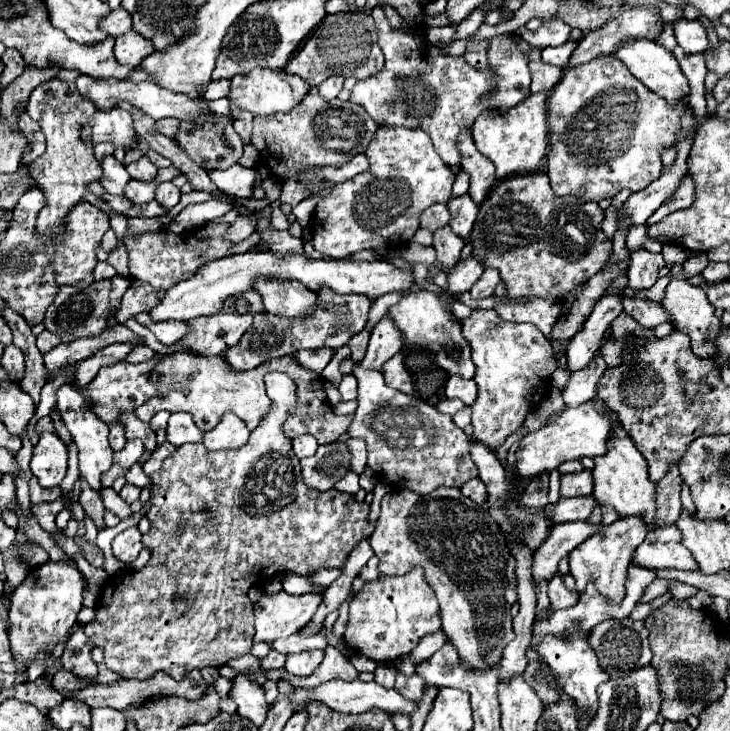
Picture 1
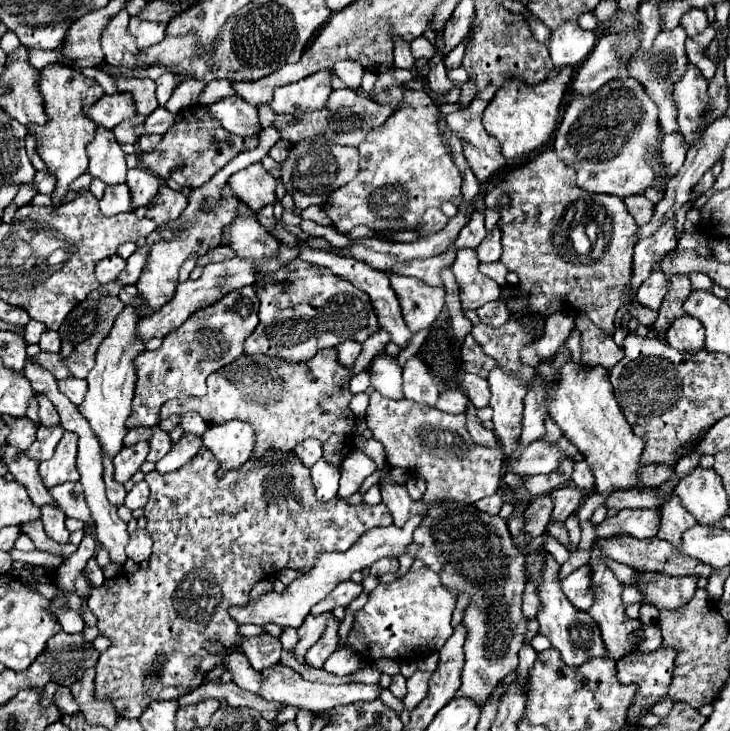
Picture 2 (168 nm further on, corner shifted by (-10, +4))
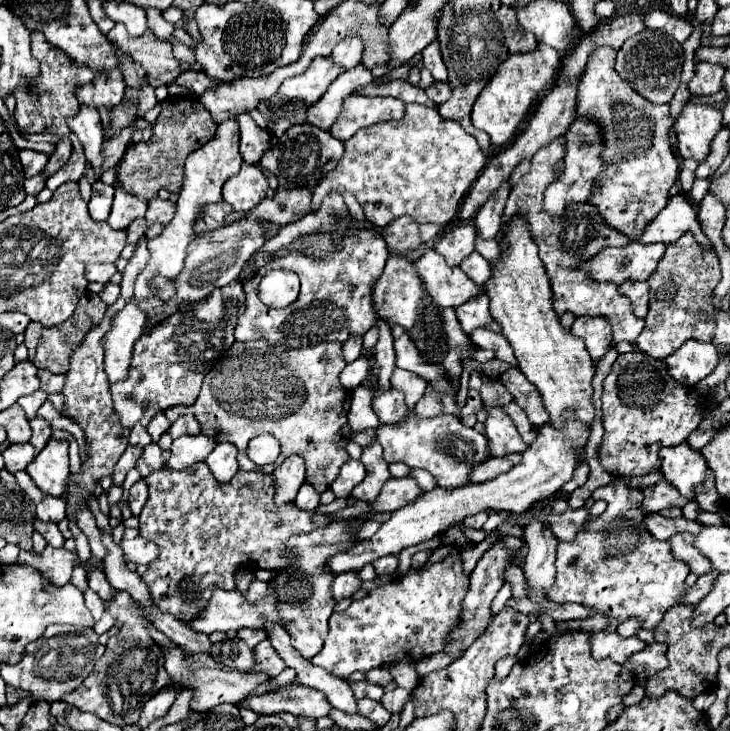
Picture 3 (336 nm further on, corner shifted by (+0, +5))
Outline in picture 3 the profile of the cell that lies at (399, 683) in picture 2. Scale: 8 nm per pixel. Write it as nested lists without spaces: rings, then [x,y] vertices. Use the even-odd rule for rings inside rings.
[[[396,687],[394,691],[384,693],[384,697],[382,697],[382,705],[384,705],[390,713],[402,713],[404,705],[408,703],[408,699],[410,699],[410,691]]]

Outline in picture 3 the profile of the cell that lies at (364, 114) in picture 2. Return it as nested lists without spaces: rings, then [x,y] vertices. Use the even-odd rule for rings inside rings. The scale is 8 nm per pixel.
[[[348,97],[344,111],[332,127],[332,135],[340,141],[348,141],[358,129],[404,117],[406,103],[394,97]]]

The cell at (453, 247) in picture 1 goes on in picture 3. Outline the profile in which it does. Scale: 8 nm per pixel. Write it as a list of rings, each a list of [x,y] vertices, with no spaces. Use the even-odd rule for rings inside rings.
[[[480,295],[478,299],[472,299],[464,305],[460,305],[456,309],[456,315],[458,315],[458,321],[464,329],[464,333],[472,333],[474,329],[478,327],[486,327],[488,323],[492,323],[492,315],[488,311],[488,297],[486,295]]]

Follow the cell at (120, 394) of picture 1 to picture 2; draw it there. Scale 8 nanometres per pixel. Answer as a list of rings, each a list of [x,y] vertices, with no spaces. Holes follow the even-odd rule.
[[[254,286],[232,290],[216,304],[198,310],[182,326],[172,330],[164,344],[154,352],[142,352],[136,360],[136,392],[132,400],[132,414],[126,428],[158,424],[160,406],[178,396],[202,396],[206,392],[208,374],[232,364],[244,354],[244,340],[258,326],[258,298]]]

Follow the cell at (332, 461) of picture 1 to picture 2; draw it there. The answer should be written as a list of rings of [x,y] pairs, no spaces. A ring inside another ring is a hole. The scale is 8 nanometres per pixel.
[[[320,458],[310,468],[310,472],[312,472],[312,482],[316,486],[316,498],[320,498],[324,502],[336,498],[338,480],[340,480],[340,468],[336,468],[330,462],[324,462],[324,458]]]

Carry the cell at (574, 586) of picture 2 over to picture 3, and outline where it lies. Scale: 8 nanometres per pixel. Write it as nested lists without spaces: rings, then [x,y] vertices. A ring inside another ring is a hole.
[[[614,479],[612,483],[598,487],[592,493],[592,499],[604,499],[608,503],[608,507],[600,517],[588,519],[588,525],[582,529],[582,533],[576,537],[574,543],[572,541],[558,543],[556,581],[546,591],[546,599],[554,601],[554,603],[580,603],[580,605],[596,609],[598,613],[608,617],[606,631],[616,631],[616,627],[630,617],[636,617],[644,629],[654,631],[656,625],[660,623],[662,615],[670,607],[678,605],[678,597],[688,589],[684,581],[690,573],[690,567],[684,561],[674,559],[668,541],[654,539],[650,535],[650,531],[646,529],[644,519],[646,519],[648,511],[638,509],[638,505],[642,505],[640,489],[630,489],[630,487],[626,487],[626,483],[622,483],[622,479]]]

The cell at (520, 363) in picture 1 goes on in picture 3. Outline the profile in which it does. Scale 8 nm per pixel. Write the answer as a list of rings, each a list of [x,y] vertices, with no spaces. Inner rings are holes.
[[[488,407],[490,415],[486,419],[486,439],[492,457],[504,457],[508,453],[524,453],[526,443],[516,431],[512,419],[500,407]]]

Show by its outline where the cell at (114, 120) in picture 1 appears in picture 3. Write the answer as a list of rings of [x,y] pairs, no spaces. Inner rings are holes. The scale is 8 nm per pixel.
[[[114,69],[114,73],[102,73],[102,77],[94,77],[90,85],[80,85],[78,101],[94,107],[114,107],[122,101],[124,91],[124,77],[118,69]]]

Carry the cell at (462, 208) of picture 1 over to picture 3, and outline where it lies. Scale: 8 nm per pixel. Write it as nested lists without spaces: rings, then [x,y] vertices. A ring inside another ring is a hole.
[[[470,223],[456,225],[454,229],[446,231],[440,239],[438,245],[434,245],[434,251],[438,251],[448,265],[460,265],[464,257],[468,257],[474,251],[474,237],[476,231]]]

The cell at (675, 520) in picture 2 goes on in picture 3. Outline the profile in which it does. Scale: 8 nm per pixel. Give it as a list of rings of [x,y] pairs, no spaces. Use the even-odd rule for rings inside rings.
[[[678,533],[670,539],[672,545],[672,553],[676,559],[686,561],[686,565],[692,569],[692,573],[706,575],[712,571],[710,561],[706,561],[706,557],[702,557],[702,553],[694,547],[694,537],[690,533]]]

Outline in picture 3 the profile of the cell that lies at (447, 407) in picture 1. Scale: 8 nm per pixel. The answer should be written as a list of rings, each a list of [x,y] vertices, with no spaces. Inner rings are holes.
[[[426,393],[426,395],[414,405],[414,413],[416,413],[418,417],[424,417],[424,419],[434,417],[434,415],[440,415],[440,413],[442,413],[442,403],[440,403],[440,399],[438,399],[436,395]]]

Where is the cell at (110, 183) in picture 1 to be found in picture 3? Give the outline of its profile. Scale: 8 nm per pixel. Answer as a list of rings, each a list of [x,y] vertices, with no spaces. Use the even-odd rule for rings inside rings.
[[[90,105],[78,107],[78,113],[70,117],[70,131],[78,137],[84,147],[86,159],[98,171],[102,167],[102,143],[104,143],[104,129],[100,123],[98,109],[90,109]]]

